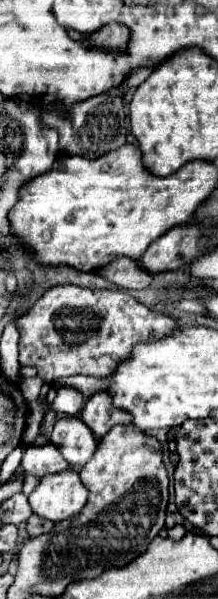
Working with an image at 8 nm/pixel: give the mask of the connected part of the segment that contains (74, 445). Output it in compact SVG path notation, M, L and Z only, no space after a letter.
M76 417L60 419L52 431L50 441L58 447L58 451L70 465L80 465L80 467L94 455L96 449L94 435L84 425L84 421Z

